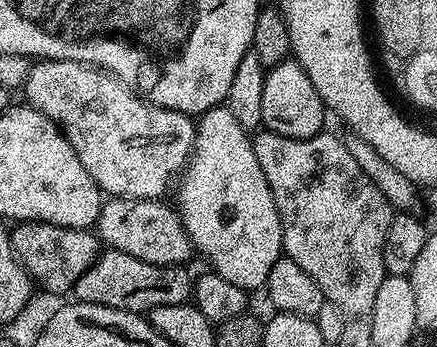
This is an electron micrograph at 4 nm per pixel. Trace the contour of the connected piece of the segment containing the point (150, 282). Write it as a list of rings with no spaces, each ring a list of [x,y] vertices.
[[[102,250],[96,261],[75,281],[72,294],[82,303],[94,303],[120,311],[147,313],[159,305],[179,305],[190,302],[194,276],[185,272],[184,266],[164,267],[151,265],[122,251]]]

